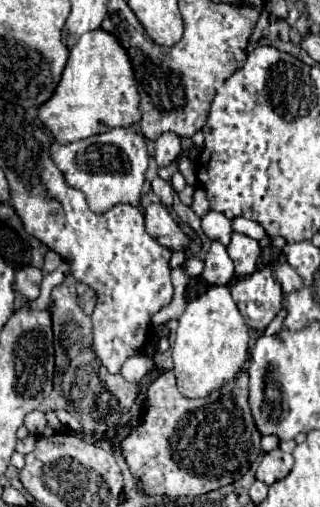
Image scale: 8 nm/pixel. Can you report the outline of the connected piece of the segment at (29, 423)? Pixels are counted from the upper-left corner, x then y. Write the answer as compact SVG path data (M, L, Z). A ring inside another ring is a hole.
M32 411L32 413L28 413L26 415L26 419L24 419L24 425L26 425L26 429L32 433L32 435L42 435L42 431L44 431L44 427L46 427L46 415L44 415L44 411Z

